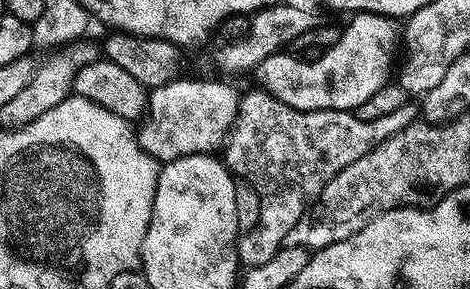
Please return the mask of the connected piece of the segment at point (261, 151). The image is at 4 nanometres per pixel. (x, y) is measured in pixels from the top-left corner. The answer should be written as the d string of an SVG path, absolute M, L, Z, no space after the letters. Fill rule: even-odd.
M253 91L239 99L238 116L224 148L226 167L260 194L260 222L250 232L239 235L237 242L236 260L246 270L264 266L283 248L296 222L307 215L323 186L332 182L344 166L352 166L356 158L364 158L364 154L416 120L416 108L410 102L385 118L362 120L353 111L296 110L267 92Z

